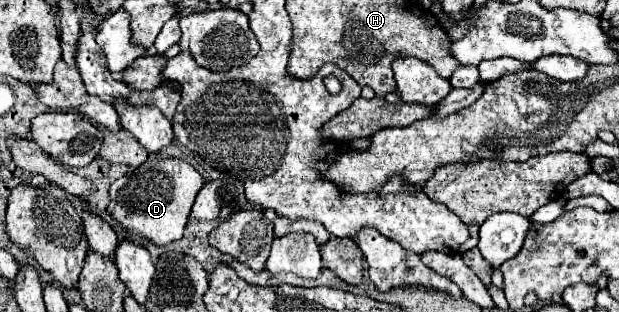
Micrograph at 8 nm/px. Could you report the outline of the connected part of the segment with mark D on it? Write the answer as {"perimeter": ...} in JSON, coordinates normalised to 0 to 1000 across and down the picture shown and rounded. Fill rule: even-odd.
{"perimeter":[[[244,506],[231,519],[221,545],[208,551],[205,564],[179,590],[173,679],[205,744],[218,744],[234,769],[247,776],[250,788],[267,788],[296,756],[305,673],[325,596],[328,571],[309,526],[289,506],[267,506],[267,513]]]}

